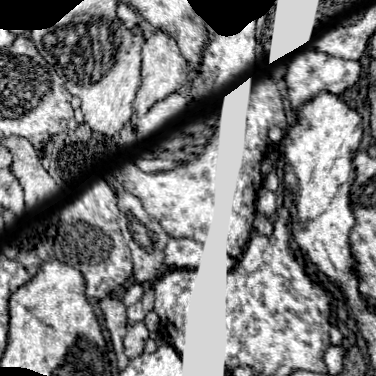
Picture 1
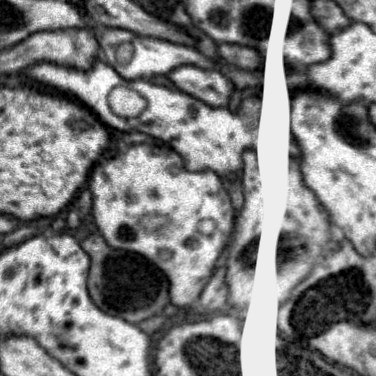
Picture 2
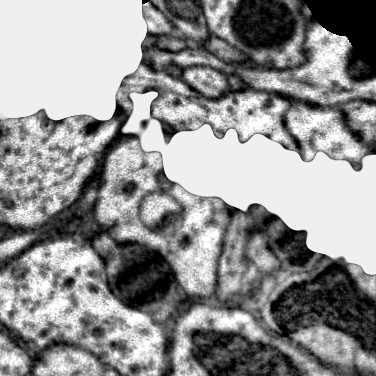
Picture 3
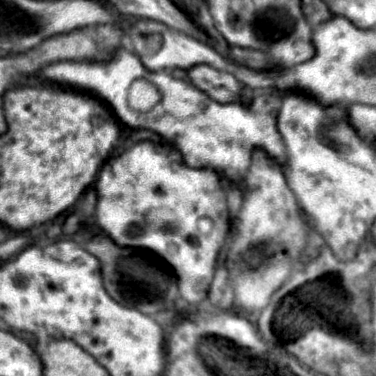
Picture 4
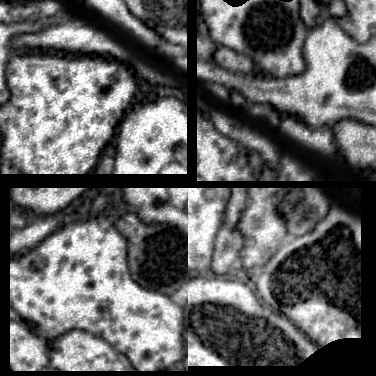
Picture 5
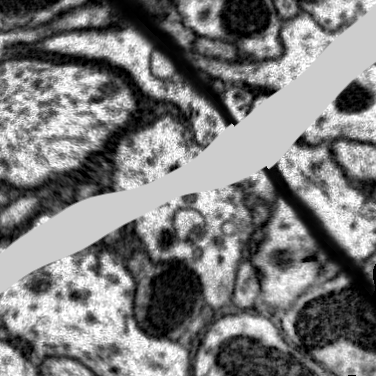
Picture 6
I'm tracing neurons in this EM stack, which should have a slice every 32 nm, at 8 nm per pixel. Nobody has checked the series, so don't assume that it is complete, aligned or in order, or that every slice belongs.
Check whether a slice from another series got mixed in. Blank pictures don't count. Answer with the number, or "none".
1

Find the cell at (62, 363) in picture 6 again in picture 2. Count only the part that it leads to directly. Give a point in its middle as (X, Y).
(21, 359)

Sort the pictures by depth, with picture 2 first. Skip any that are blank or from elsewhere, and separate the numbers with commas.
2, 4, 6, 5, 3

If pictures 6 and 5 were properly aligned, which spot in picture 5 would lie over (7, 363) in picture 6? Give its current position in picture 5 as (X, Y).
(17, 341)

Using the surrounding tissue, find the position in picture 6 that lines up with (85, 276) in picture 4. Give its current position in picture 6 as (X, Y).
(115, 298)

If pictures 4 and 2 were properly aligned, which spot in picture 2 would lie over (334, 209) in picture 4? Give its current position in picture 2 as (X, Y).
(352, 203)

